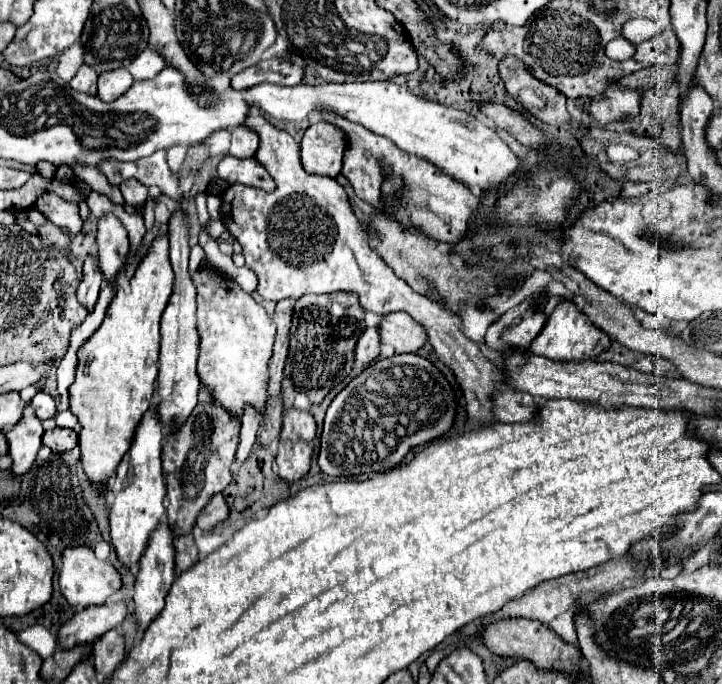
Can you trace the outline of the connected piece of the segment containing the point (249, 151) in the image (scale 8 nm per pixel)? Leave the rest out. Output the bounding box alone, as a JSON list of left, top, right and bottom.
[229,128,259,158]

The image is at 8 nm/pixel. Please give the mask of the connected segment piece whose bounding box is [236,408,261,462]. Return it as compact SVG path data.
M247 408L245 410L245 416L241 420L241 442L239 442L239 448L237 448L236 452L236 457L241 462L247 460L249 452L253 448L259 420L261 420L261 414L259 412L255 412L253 408Z

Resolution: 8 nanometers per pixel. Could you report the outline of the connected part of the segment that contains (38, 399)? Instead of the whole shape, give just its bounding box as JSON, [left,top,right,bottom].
[31,392,55,420]

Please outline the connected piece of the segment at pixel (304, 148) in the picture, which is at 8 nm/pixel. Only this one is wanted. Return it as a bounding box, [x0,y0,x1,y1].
[301,122,345,178]

